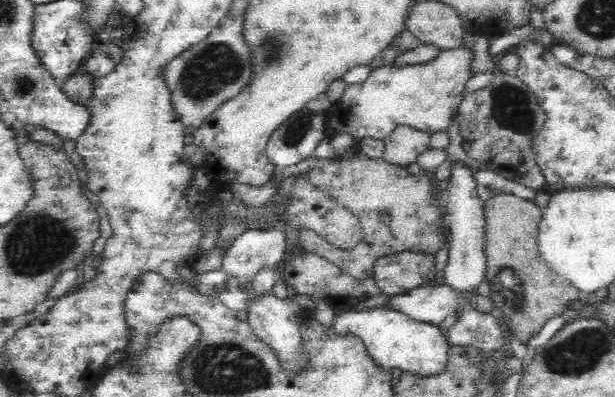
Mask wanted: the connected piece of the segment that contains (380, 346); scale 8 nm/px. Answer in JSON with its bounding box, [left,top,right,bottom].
[332,304,452,375]

